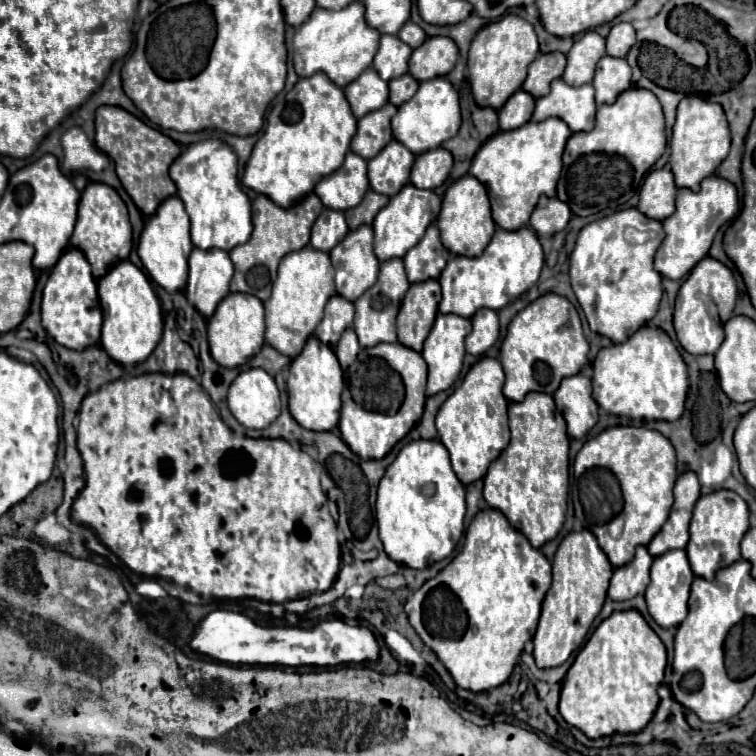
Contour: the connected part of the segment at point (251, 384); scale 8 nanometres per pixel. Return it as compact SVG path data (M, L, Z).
M264 369L240 373L228 391L228 409L248 429L266 429L280 415L280 391Z

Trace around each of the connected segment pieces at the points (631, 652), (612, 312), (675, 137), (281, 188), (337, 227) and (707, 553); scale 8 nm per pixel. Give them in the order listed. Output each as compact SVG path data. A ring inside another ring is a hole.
M638 611L612 613L592 633L588 643L568 669L562 681L560 713L570 725L578 727L590 739L606 737L612 733L638 733L648 725L648 721L656 713L660 701L656 689L664 679L664 669L666 669L666 647L660 641L660 637L648 627L644 617Z
M638 209L618 211L580 231L570 255L570 283L594 333L600 333L614 343L624 343L656 315L662 299L662 277L654 271L652 261L662 239L662 223L642 215ZM626 227L652 231L656 235L644 245L632 245L624 239Z
M686 97L678 105L676 123L672 127L670 141L670 169L674 173L676 187L700 189L700 181L710 177L730 151L730 131L728 121L718 103L704 101L700 97Z
M324 73L300 79L292 91L278 97L272 105L266 129L246 163L242 185L290 209L312 193L320 177L340 169L356 133L356 123L358 119L352 115L344 91Z
M324 209L312 227L310 245L318 251L328 253L334 249L334 245L338 245L346 237L346 233L348 233L348 225L344 221L344 213Z
M716 491L710 495L702 495L694 507L694 517L690 521L690 541L686 545L688 561L692 565L694 575L712 581L716 569L722 569L724 565L732 565L734 561L738 561L740 541L748 527L748 505L740 495L736 495L734 491Z

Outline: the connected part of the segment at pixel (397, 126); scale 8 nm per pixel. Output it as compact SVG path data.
M436 77L432 81L422 81L416 95L398 107L398 113L392 119L394 139L402 145L408 145L412 153L420 155L428 149L440 147L446 139L452 139L460 129L460 103L458 93L446 77Z

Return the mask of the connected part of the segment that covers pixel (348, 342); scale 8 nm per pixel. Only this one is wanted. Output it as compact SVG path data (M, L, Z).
M346 329L342 333L342 339L334 351L336 351L336 357L342 365L342 369L346 369L348 365L352 365L352 361L356 361L356 353L360 351L360 345L358 345L358 337L356 337L354 329Z

